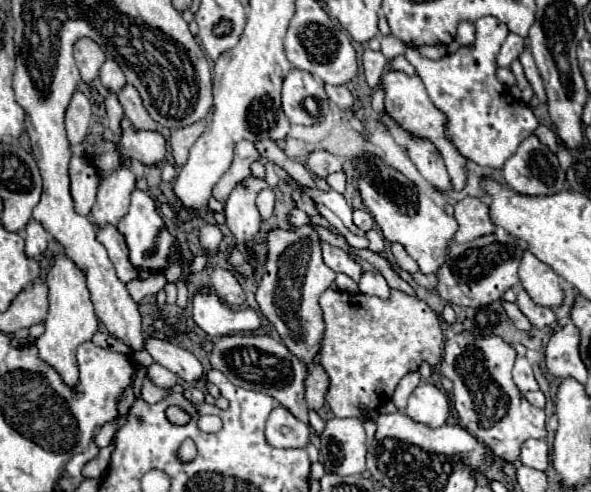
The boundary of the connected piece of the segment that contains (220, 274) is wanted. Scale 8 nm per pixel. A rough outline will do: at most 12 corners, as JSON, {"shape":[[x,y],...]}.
{"shape":[[225,268],[211,272],[217,296],[233,306],[245,302],[239,280]]}

